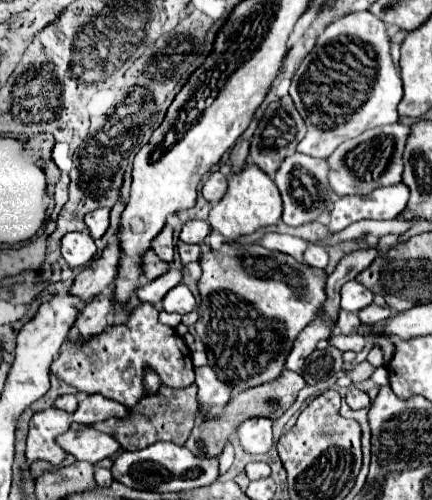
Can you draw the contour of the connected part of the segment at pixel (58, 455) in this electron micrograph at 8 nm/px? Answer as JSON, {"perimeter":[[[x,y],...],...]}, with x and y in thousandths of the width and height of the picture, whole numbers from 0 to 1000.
{"perimeter":[[[118,814],[90,822],[67,842],[67,870],[63,870],[63,926],[49,938],[67,938],[67,926],[81,918],[104,918],[123,930],[137,930],[150,918],[150,902],[127,890],[127,874],[150,866],[164,850],[164,830]]]}

